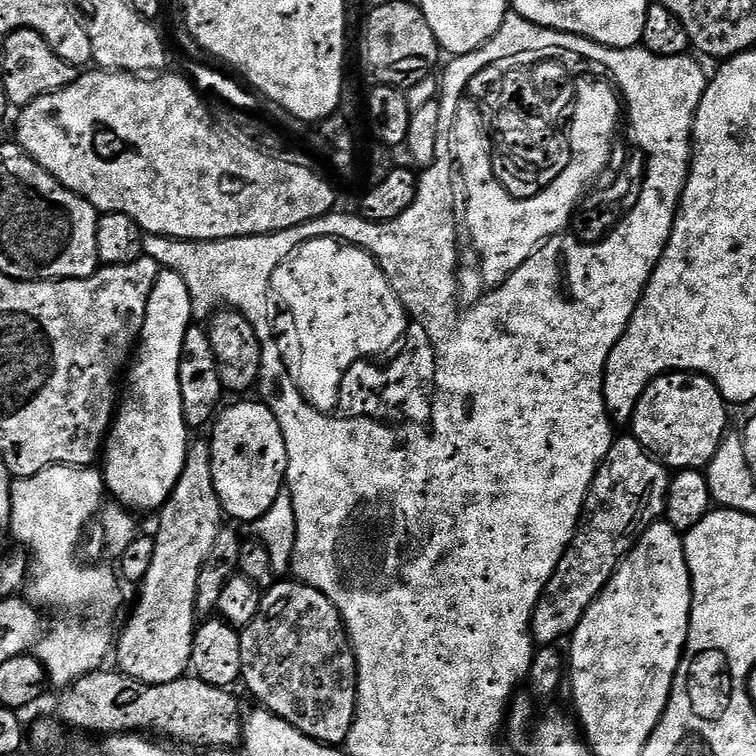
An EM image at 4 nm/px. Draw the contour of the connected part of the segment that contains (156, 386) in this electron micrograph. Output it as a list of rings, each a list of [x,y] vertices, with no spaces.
[[[162,270],[154,282],[154,290],[148,296],[138,351],[126,372],[128,389],[125,392],[123,389],[112,426],[102,445],[102,475],[107,495],[115,503],[136,514],[152,511],[155,513],[164,507],[186,462],[190,429],[182,414],[182,386],[178,386],[178,366],[182,358],[182,342],[186,338],[186,330],[193,327],[193,324],[192,299],[190,290],[186,290],[186,282],[179,272]]]

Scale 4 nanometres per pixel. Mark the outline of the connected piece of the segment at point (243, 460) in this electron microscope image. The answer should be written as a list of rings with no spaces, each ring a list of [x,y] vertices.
[[[244,398],[241,404],[232,404],[215,417],[210,431],[212,450],[212,469],[214,470],[214,490],[220,499],[220,506],[225,517],[233,516],[236,520],[254,522],[274,506],[274,498],[285,491],[288,479],[288,455],[284,430],[278,426],[278,418],[262,402]]]

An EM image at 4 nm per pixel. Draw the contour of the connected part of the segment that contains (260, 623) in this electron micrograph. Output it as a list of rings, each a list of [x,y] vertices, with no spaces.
[[[295,578],[284,579],[273,584],[261,595],[260,613],[256,615],[254,622],[250,622],[250,626],[246,626],[240,632],[240,641],[242,642],[242,674],[240,678],[243,687],[246,686],[250,691],[256,692],[257,698],[260,699],[257,700],[259,707],[264,708],[267,712],[272,712],[286,722],[290,722],[290,726],[302,730],[302,734],[314,738],[320,744],[343,745],[347,741],[350,726],[356,717],[356,655],[352,649],[352,643],[348,641],[348,631],[344,628],[344,620],[340,617],[340,612],[334,606],[334,602],[330,602],[330,598],[326,598],[326,594],[314,590],[308,584],[301,584]]]

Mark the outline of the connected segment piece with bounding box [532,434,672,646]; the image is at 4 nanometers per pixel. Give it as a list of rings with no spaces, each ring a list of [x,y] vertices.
[[[617,435],[613,439],[606,458],[594,474],[594,482],[584,503],[576,536],[570,542],[566,554],[562,554],[562,562],[558,562],[550,582],[546,582],[546,590],[542,590],[538,598],[538,606],[534,606],[532,611],[532,639],[537,645],[556,646],[561,643],[559,640],[567,641],[571,637],[578,622],[582,622],[586,610],[590,610],[590,606],[600,596],[600,591],[610,582],[610,578],[616,573],[616,567],[635,546],[646,525],[657,523],[664,516],[671,481],[669,468],[649,454],[636,441],[635,436]]]

